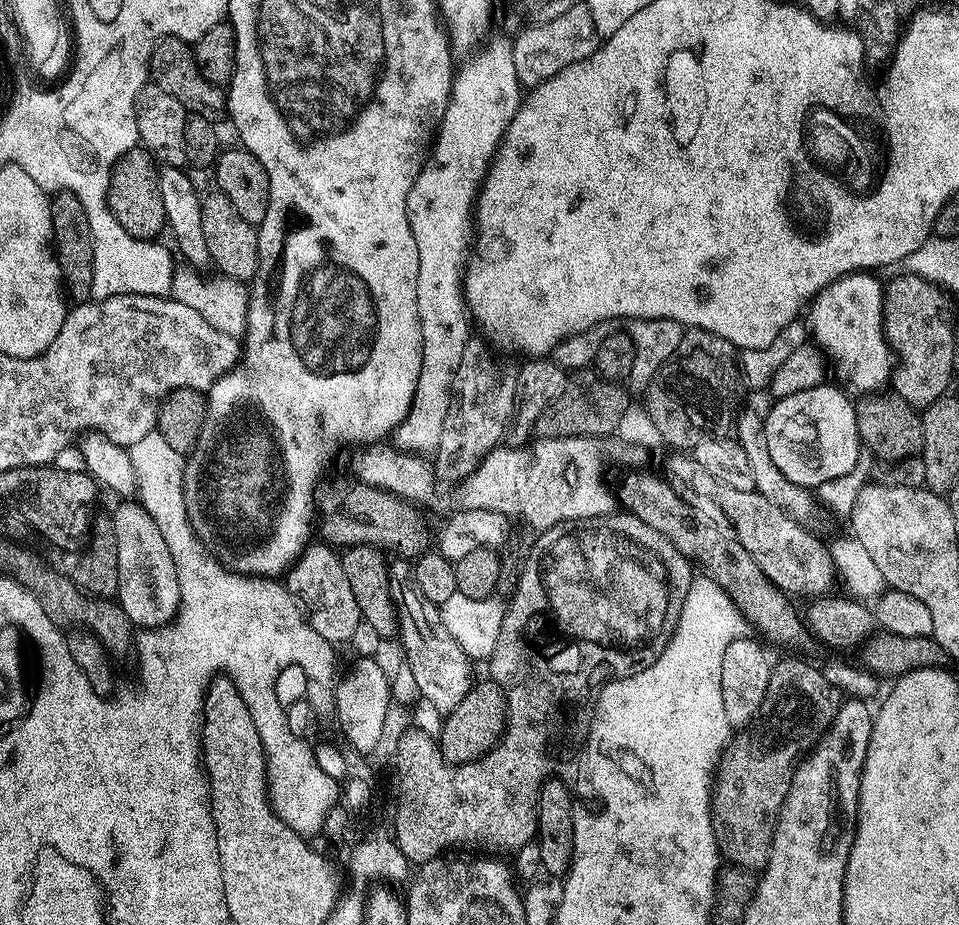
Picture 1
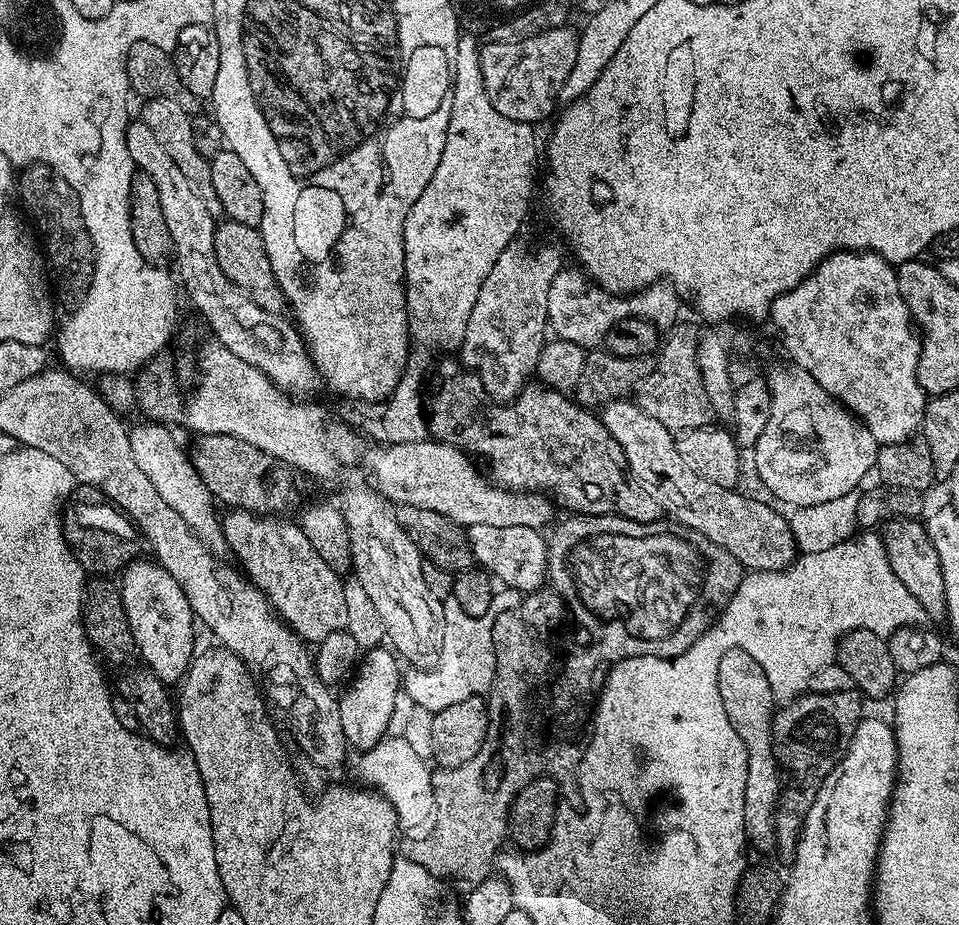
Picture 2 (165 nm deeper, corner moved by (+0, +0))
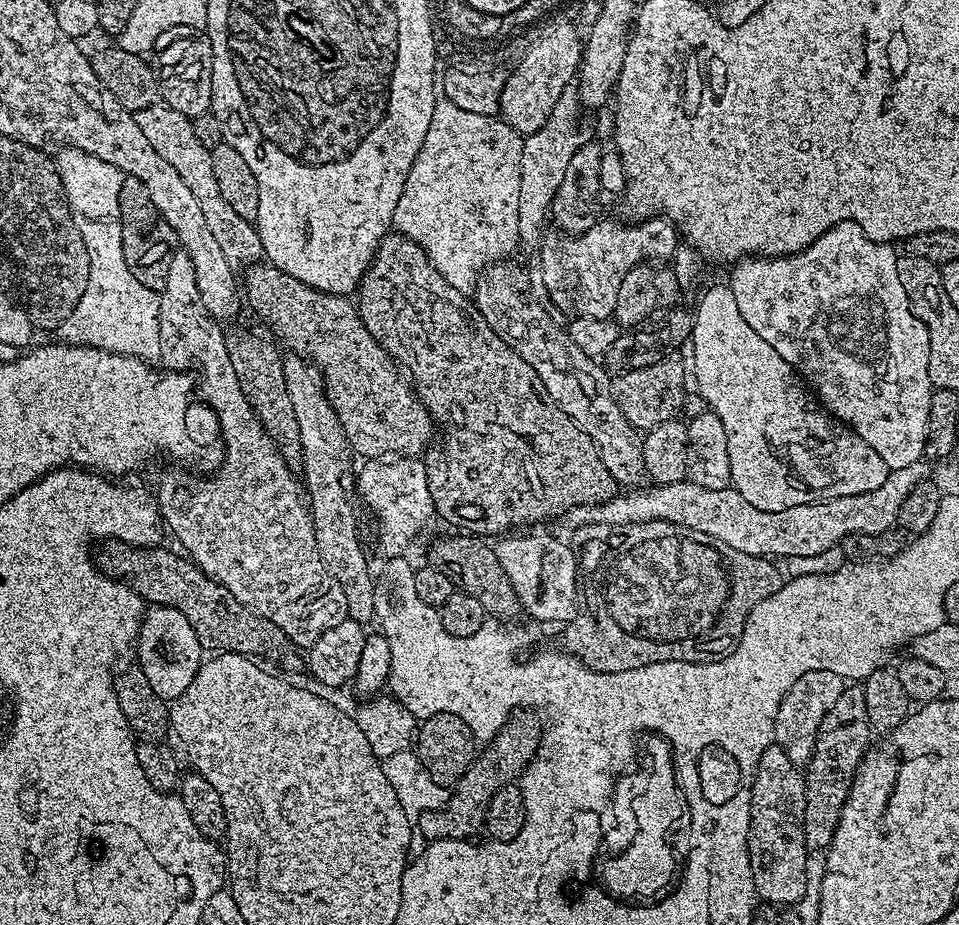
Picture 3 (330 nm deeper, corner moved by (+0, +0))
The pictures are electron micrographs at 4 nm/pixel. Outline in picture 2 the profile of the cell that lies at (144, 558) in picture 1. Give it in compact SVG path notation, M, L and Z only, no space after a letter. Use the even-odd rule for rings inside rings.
M137 558L128 564L119 577L121 580L118 580L118 587L139 659L144 659L141 661L159 680L172 686L183 681L197 651L197 625L194 623L190 602L182 586L174 582L170 570L156 563L155 559L147 559Z

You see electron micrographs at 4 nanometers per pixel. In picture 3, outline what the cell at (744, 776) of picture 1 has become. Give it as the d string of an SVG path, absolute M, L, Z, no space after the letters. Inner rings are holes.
M845 687L843 694L830 706L822 726L818 726L816 746L803 773L805 784L804 836L807 851L827 850L836 836L838 818L844 813L844 803L848 791L852 789L852 779L864 753L870 747L870 729L866 714L866 694L863 687Z

